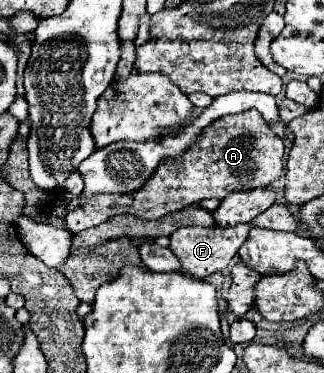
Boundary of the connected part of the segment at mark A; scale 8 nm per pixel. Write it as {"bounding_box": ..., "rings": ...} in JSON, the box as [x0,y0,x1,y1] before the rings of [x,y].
{"bounding_box":[65,110,283,234],"rings":[[[257,110],[223,116],[203,128],[199,140],[179,158],[179,162],[157,168],[155,176],[151,176],[151,180],[139,192],[135,192],[135,196],[103,194],[87,198],[75,212],[65,216],[65,226],[77,234],[105,222],[115,214],[133,214],[143,220],[157,220],[205,198],[223,200],[231,192],[265,188],[283,178],[283,154],[283,140],[271,130],[267,120]]]}

